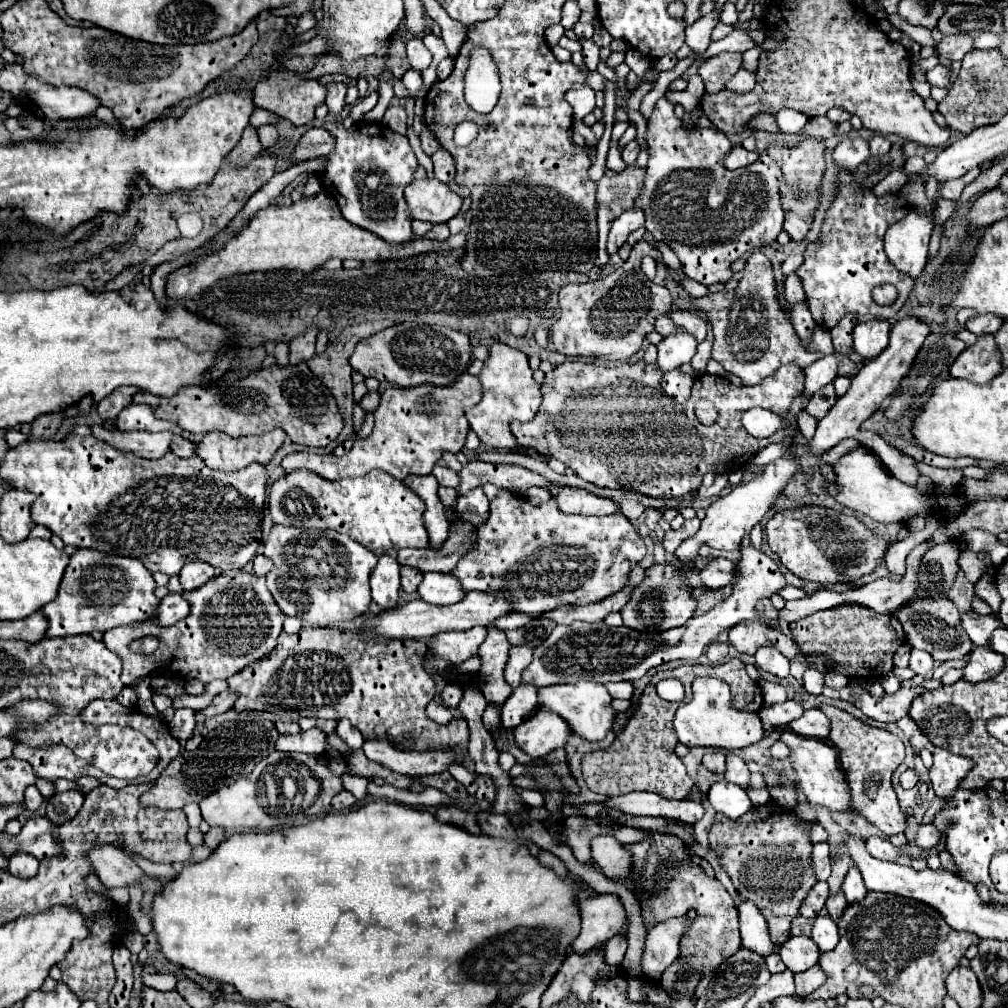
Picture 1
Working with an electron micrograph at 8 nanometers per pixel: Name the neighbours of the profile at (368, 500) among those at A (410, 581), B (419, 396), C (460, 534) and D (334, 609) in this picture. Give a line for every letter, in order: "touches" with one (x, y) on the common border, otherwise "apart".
A: apart
B: touches (346, 477)
C: touches (413, 547)
D: touches (326, 528)

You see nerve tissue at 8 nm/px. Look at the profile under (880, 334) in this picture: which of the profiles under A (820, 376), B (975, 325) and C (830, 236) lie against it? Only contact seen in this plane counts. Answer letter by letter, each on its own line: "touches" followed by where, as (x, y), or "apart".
A: apart
B: apart
C: touches (874, 317)

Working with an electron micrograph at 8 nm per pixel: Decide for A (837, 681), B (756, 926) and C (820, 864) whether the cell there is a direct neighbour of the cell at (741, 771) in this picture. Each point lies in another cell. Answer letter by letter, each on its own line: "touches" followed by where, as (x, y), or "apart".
A: apart
B: apart
C: apart

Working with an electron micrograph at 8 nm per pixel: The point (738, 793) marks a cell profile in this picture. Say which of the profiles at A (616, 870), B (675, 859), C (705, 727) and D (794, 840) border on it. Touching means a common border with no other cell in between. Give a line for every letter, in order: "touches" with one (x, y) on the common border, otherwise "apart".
A: apart
B: apart
C: apart
D: touches (734, 818)

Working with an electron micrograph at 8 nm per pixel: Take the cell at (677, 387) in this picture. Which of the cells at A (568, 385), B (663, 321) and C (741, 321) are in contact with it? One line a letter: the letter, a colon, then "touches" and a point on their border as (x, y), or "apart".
A: touches (670, 397)
B: apart
C: apart

